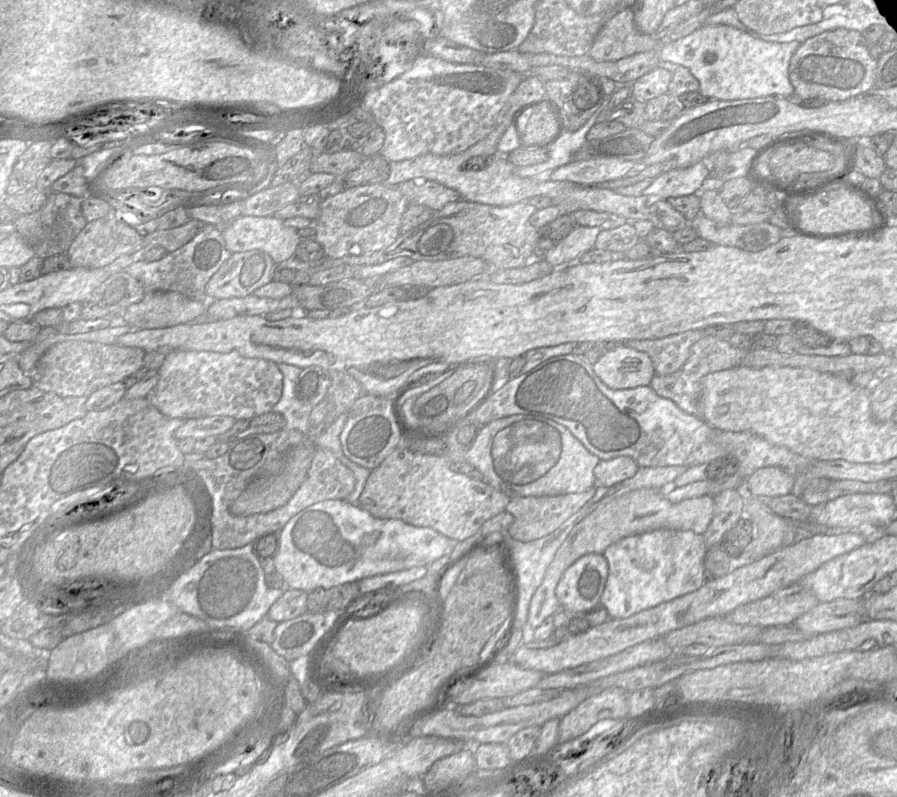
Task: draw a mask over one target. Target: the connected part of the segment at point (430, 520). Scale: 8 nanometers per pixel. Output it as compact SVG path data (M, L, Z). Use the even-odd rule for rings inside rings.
M401 443L382 461L382 463L377 468L371 470L370 475L367 479L366 485L364 487L364 490L362 491L358 499L358 505L359 507L368 511L371 515L373 515L376 518L400 519L414 526L430 527L450 539L453 539L456 541L462 541L474 535L488 519L505 511L509 501L510 501L510 498L508 496L499 492L498 490L493 488L491 485L483 481L472 479L464 474L460 474L453 471L449 466L449 460L446 459L444 455L431 455L431 454L423 454L421 452L414 452L406 448L405 445L402 445Z

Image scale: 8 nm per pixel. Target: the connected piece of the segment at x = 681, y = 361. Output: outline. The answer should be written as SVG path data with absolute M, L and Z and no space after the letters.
M689 330L660 339L627 340L626 347L646 353L653 363L655 374L665 376L675 373L685 364L691 347L703 337L703 330Z

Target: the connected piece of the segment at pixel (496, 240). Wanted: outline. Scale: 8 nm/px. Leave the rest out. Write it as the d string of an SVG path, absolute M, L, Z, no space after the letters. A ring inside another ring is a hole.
M460 199L458 201L448 203L442 209L435 211L434 215L428 221L424 222L423 224L419 225L413 230L410 230L409 232L402 232L402 223L401 223L401 234L396 239L396 241L392 243L390 246L388 246L386 249L373 252L373 253L368 253L361 256L346 256L346 257L342 257L341 259L343 259L346 263L350 265L365 266L365 265L381 264L385 261L391 260L399 256L407 256L414 259L415 261L419 261L419 260L438 261L438 260L459 258L463 256L474 256L474 257L483 259L495 270L519 268L529 264L530 262L538 260L538 244L542 238L541 229L532 224L531 217L536 211L541 211L545 209L547 208L538 210L535 206L531 205L528 202L520 202L518 204L511 204L508 206L496 206L496 205L489 205L489 204L471 202L471 201Z

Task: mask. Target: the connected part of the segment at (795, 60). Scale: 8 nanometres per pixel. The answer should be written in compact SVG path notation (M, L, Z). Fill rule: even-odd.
M839 27L824 31L806 39L793 54L790 61L790 79L794 88L793 98L801 100L823 97L827 102L845 101L875 87L879 58L871 55L863 32Z

